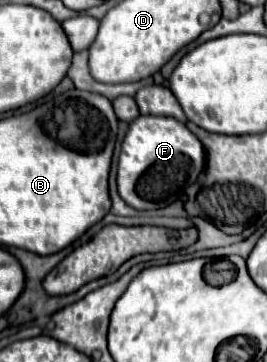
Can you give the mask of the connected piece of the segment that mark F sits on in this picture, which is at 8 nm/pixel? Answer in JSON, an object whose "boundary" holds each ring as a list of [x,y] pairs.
{"boundary":[[[138,116],[136,120],[130,122],[124,142],[122,142],[122,150],[118,158],[118,176],[116,176],[118,194],[128,206],[136,210],[164,208],[172,204],[174,200],[178,200],[178,196],[182,194],[186,186],[196,182],[198,174],[204,168],[204,158],[206,156],[204,156],[204,148],[200,140],[186,128],[186,124],[168,116]]]}

